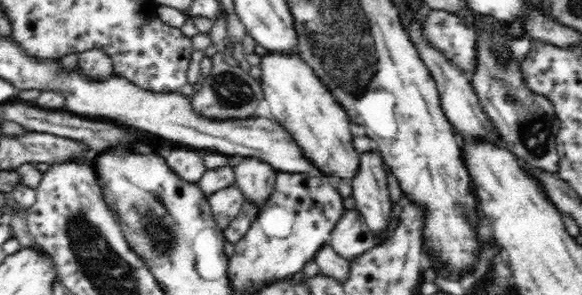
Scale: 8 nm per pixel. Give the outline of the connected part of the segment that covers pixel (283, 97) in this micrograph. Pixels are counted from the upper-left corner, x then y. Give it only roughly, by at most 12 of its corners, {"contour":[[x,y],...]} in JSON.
{"contour":[[301,55],[261,58],[264,99],[319,172],[353,178],[350,118]]}

